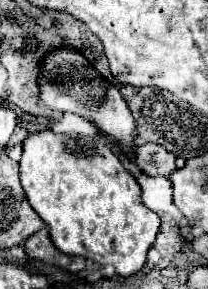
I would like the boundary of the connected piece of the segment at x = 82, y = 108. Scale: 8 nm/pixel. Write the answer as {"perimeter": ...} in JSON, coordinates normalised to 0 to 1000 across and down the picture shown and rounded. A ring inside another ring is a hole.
{"perimeter":[[[274,166],[264,180],[245,180],[216,201],[197,249],[207,249],[207,270],[197,270],[197,332],[188,339],[207,346],[216,367],[428,408],[476,436],[476,450],[543,498],[591,491],[591,498],[630,505],[630,491],[649,478],[649,415],[639,415],[601,346],[582,339],[582,318],[534,284],[505,284],[447,242],[447,228],[418,215],[418,201],[389,180],[361,180],[351,166]]]}

